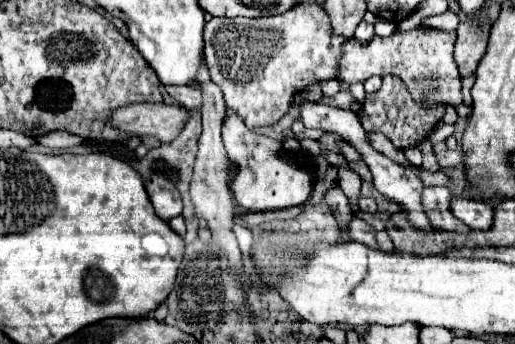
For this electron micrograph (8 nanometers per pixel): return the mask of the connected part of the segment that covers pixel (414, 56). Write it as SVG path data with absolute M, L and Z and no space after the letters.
M414 28L410 32L394 32L386 38L374 36L370 42L348 40L344 44L344 60L340 60L338 80L346 84L368 80L370 76L392 74L398 76L414 102L430 102L430 104L450 104L458 100L458 116L468 118L472 114L472 106L462 100L462 82L458 66L452 58L454 54L456 32L442 32L434 28Z

